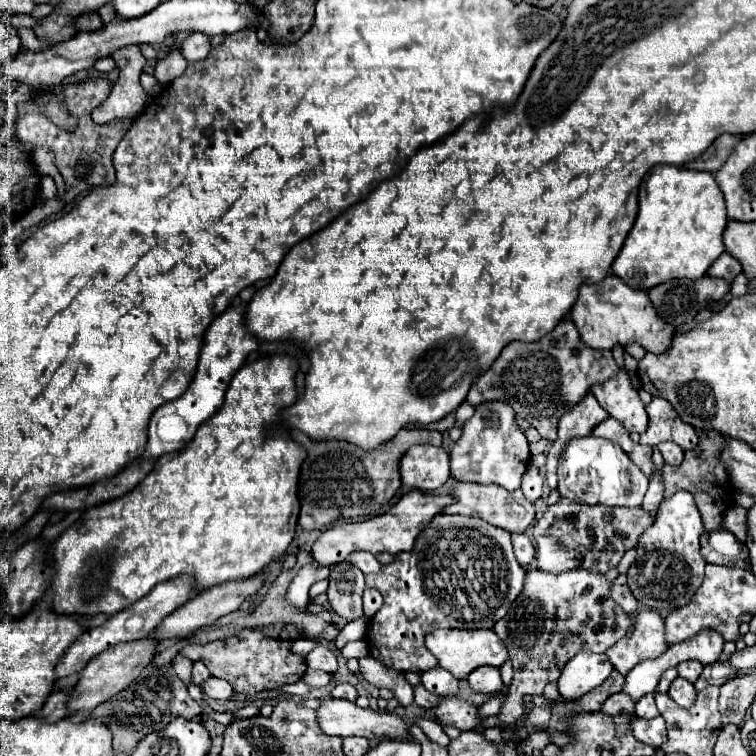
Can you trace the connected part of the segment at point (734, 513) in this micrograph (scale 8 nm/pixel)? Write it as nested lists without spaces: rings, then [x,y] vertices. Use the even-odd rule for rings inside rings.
[[[731,506],[731,510],[727,508],[725,510],[725,514],[723,514],[723,528],[725,530],[729,530],[729,532],[733,532],[735,534],[735,538],[739,540],[739,542],[743,542],[743,538],[747,536],[747,526],[745,526],[745,508],[741,508],[741,506]]]

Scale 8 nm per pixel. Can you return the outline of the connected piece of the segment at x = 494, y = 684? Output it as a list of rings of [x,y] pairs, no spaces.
[[[479,666],[475,668],[469,676],[467,682],[471,684],[471,688],[475,692],[483,692],[483,694],[495,694],[503,688],[501,682],[501,672],[495,666]]]

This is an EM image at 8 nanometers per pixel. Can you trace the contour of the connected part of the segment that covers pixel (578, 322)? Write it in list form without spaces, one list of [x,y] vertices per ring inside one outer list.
[[[613,274],[597,284],[583,284],[579,288],[577,302],[571,310],[571,320],[577,326],[583,344],[595,350],[611,350],[615,344],[627,346],[631,342],[637,342],[647,352],[663,352],[667,350],[667,346],[671,346],[675,332],[671,324],[663,324],[663,320],[657,316],[647,298],[647,292],[629,288]]]

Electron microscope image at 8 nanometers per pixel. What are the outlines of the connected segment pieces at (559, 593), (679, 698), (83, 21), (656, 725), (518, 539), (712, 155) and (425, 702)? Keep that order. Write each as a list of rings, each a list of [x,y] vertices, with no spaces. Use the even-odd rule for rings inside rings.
[[[541,570],[527,572],[523,592],[511,604],[511,610],[507,612],[507,616],[497,620],[493,626],[495,634],[507,646],[507,652],[509,652],[509,658],[513,664],[513,672],[515,672],[513,682],[507,692],[507,698],[505,698],[505,704],[499,712],[499,718],[503,722],[519,720],[525,712],[523,698],[527,694],[541,694],[549,682],[557,682],[563,666],[577,652],[583,652],[583,650],[605,652],[607,646],[613,646],[619,638],[623,638],[623,634],[627,634],[627,630],[631,628],[631,618],[629,618],[629,614],[625,614],[621,610],[619,604],[615,604],[611,600],[609,586],[611,586],[611,582],[605,576],[591,574],[587,570],[573,570],[573,572],[563,572],[563,574],[547,574]]]
[[[675,678],[673,684],[671,684],[671,688],[669,688],[669,696],[671,696],[681,708],[689,708],[689,706],[695,702],[697,692],[695,692],[695,688],[693,688],[691,682],[687,682],[687,680],[683,680],[683,678]]]
[[[89,12],[89,14],[83,14],[83,16],[75,18],[75,28],[79,28],[81,32],[83,30],[99,30],[101,26],[103,26],[103,22],[101,22],[97,12]]]
[[[635,716],[631,722],[631,730],[639,742],[649,744],[653,748],[659,748],[663,742],[667,742],[667,728],[665,728],[665,722],[661,716],[657,716],[653,720],[643,720],[643,718]]]
[[[511,534],[513,538],[513,548],[515,548],[515,558],[521,566],[531,564],[531,560],[535,558],[535,546],[531,542],[531,538],[527,534]]]
[[[721,134],[707,150],[705,154],[701,154],[697,160],[689,162],[687,168],[693,168],[693,170],[707,170],[707,172],[715,172],[719,170],[725,162],[727,162],[727,156],[731,154],[731,150],[741,142],[745,140],[747,136],[751,134]]]
[[[415,686],[415,704],[417,704],[417,706],[421,706],[421,708],[427,710],[427,708],[435,706],[435,702],[439,702],[439,700],[441,700],[439,696],[427,692],[423,686]]]

